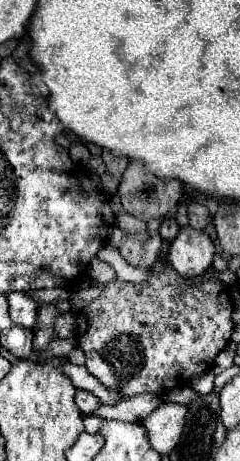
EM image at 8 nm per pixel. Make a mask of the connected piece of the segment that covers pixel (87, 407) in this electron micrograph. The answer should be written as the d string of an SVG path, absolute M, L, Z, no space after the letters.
M85 391L75 393L75 403L77 403L77 407L81 409L83 415L89 415L99 407L99 399L93 397L93 393L85 393Z

